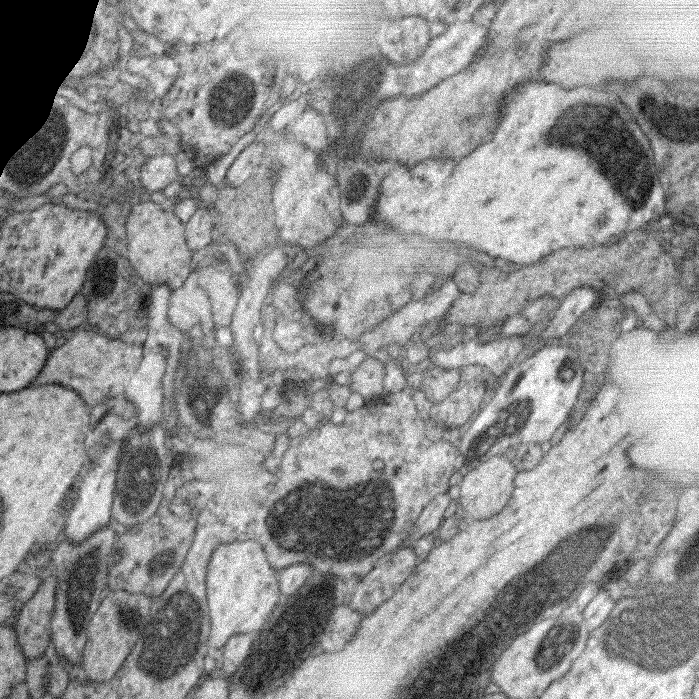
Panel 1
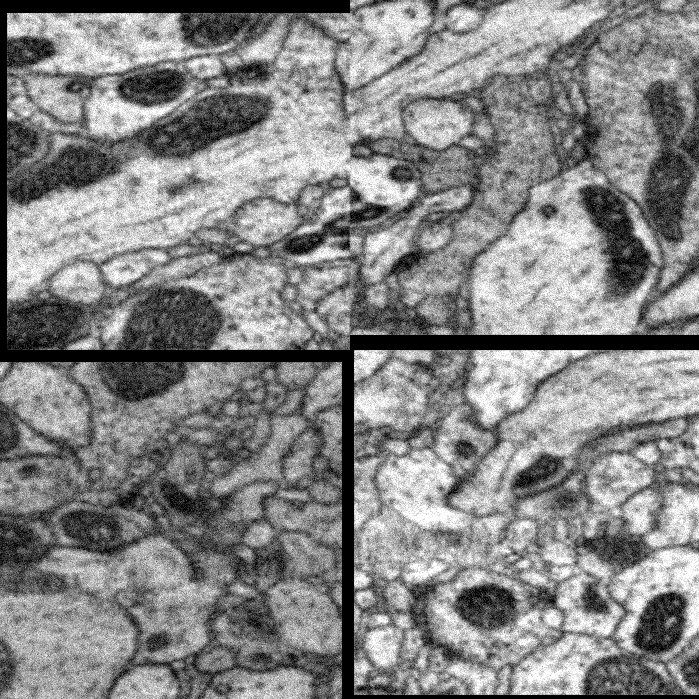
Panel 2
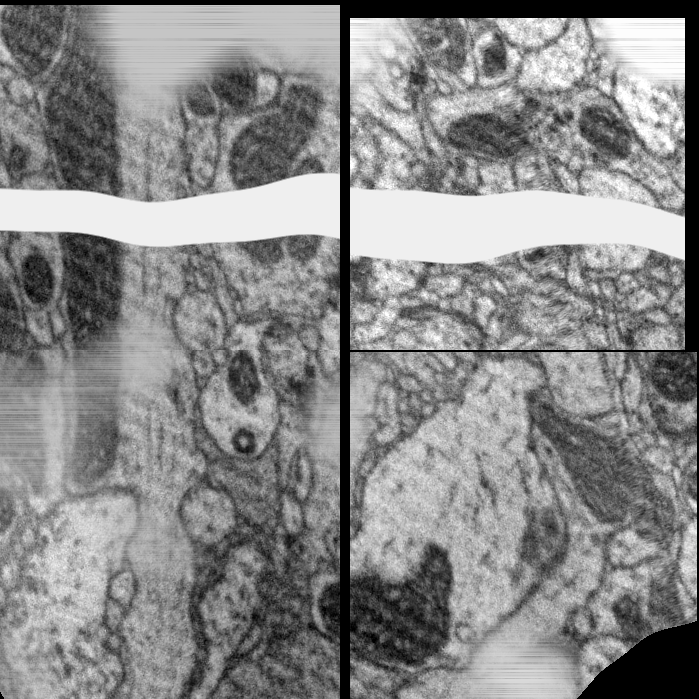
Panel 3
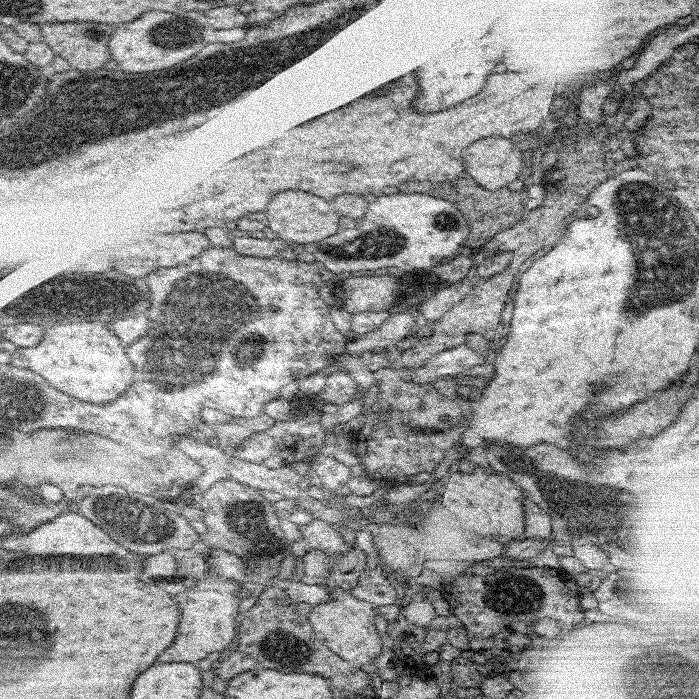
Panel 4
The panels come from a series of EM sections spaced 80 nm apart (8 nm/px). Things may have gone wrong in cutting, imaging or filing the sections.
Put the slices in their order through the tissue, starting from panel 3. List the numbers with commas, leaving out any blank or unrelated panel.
3, 4, 1, 2

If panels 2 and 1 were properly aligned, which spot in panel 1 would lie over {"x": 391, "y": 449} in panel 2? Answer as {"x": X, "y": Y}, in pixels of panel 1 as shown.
{"x": 330, "y": 257}

